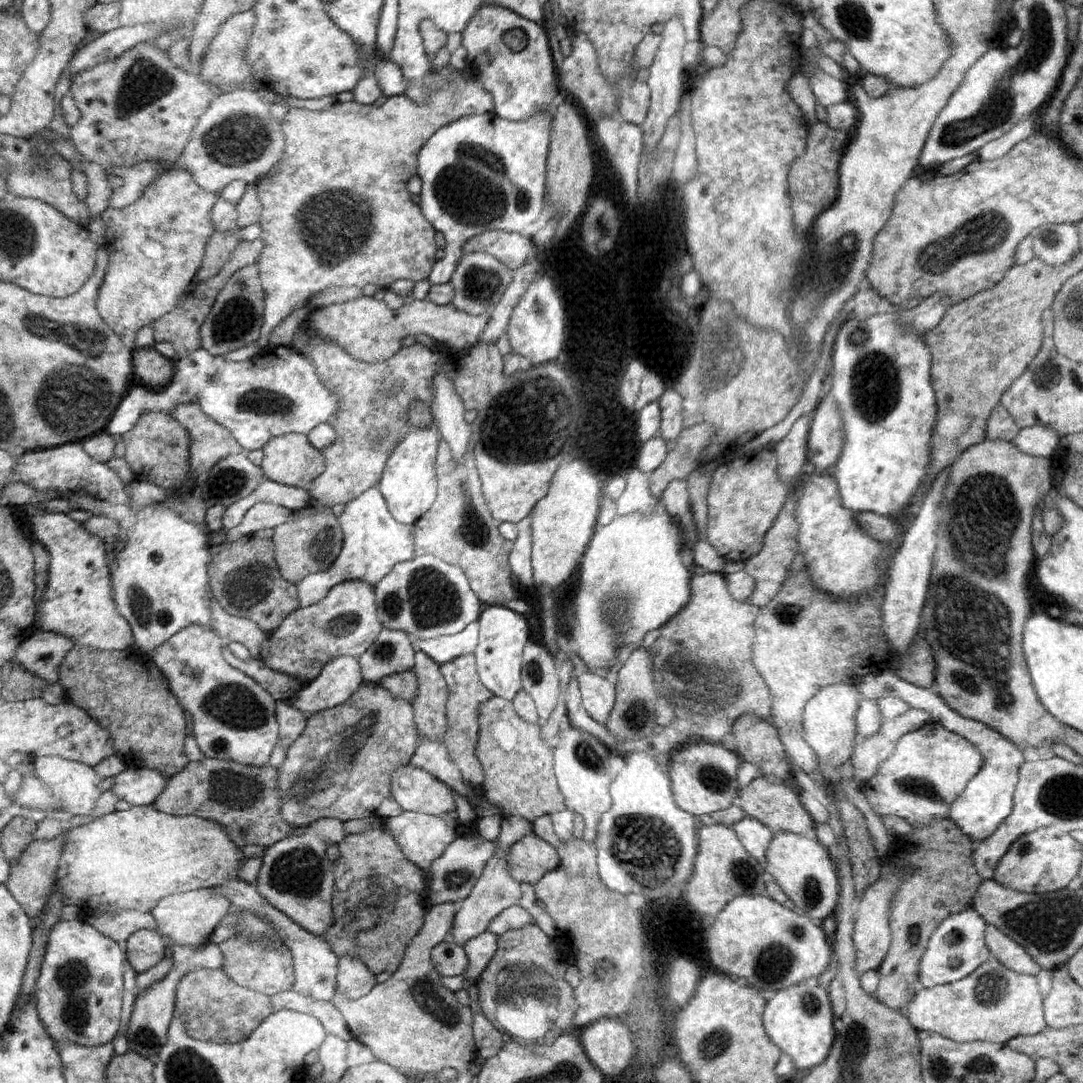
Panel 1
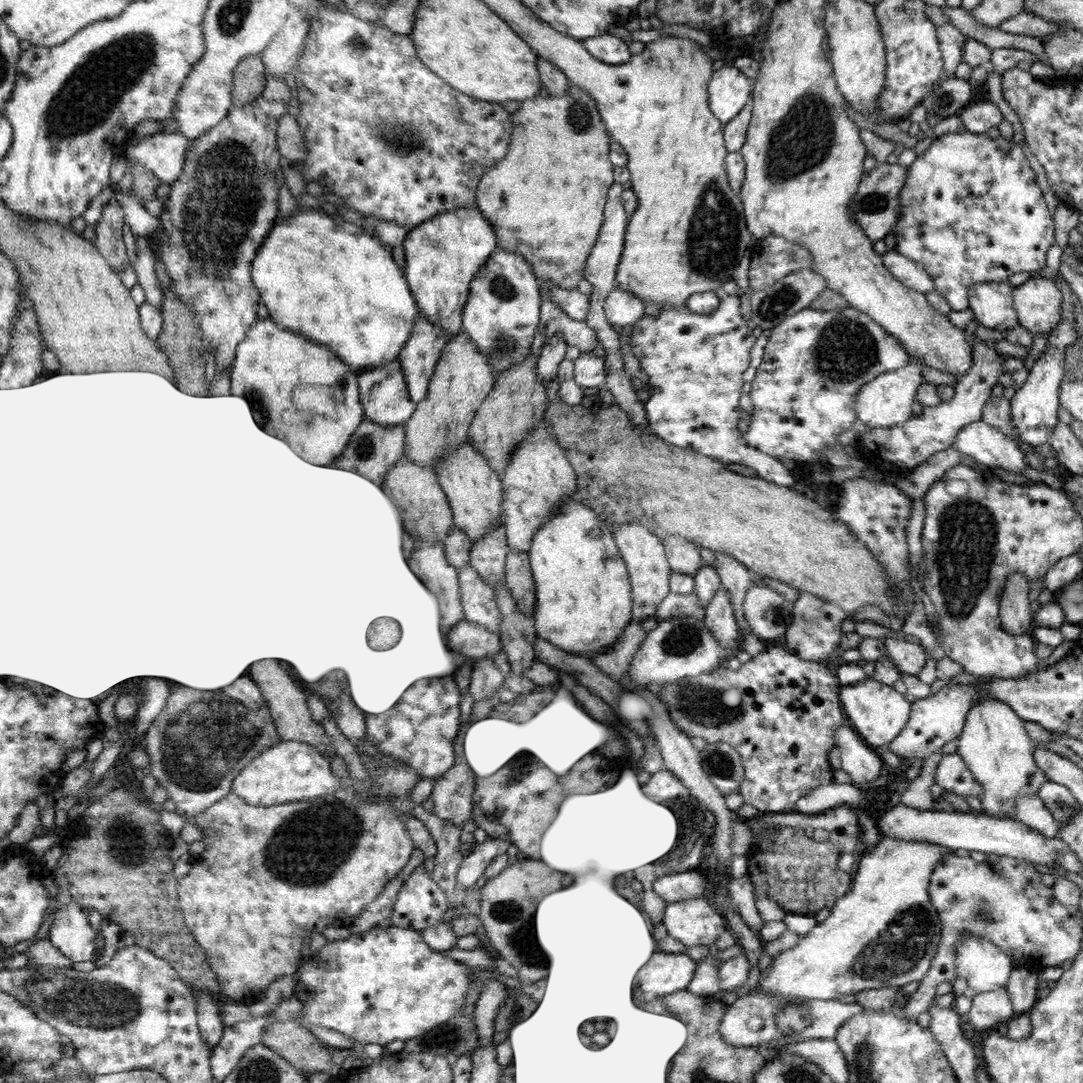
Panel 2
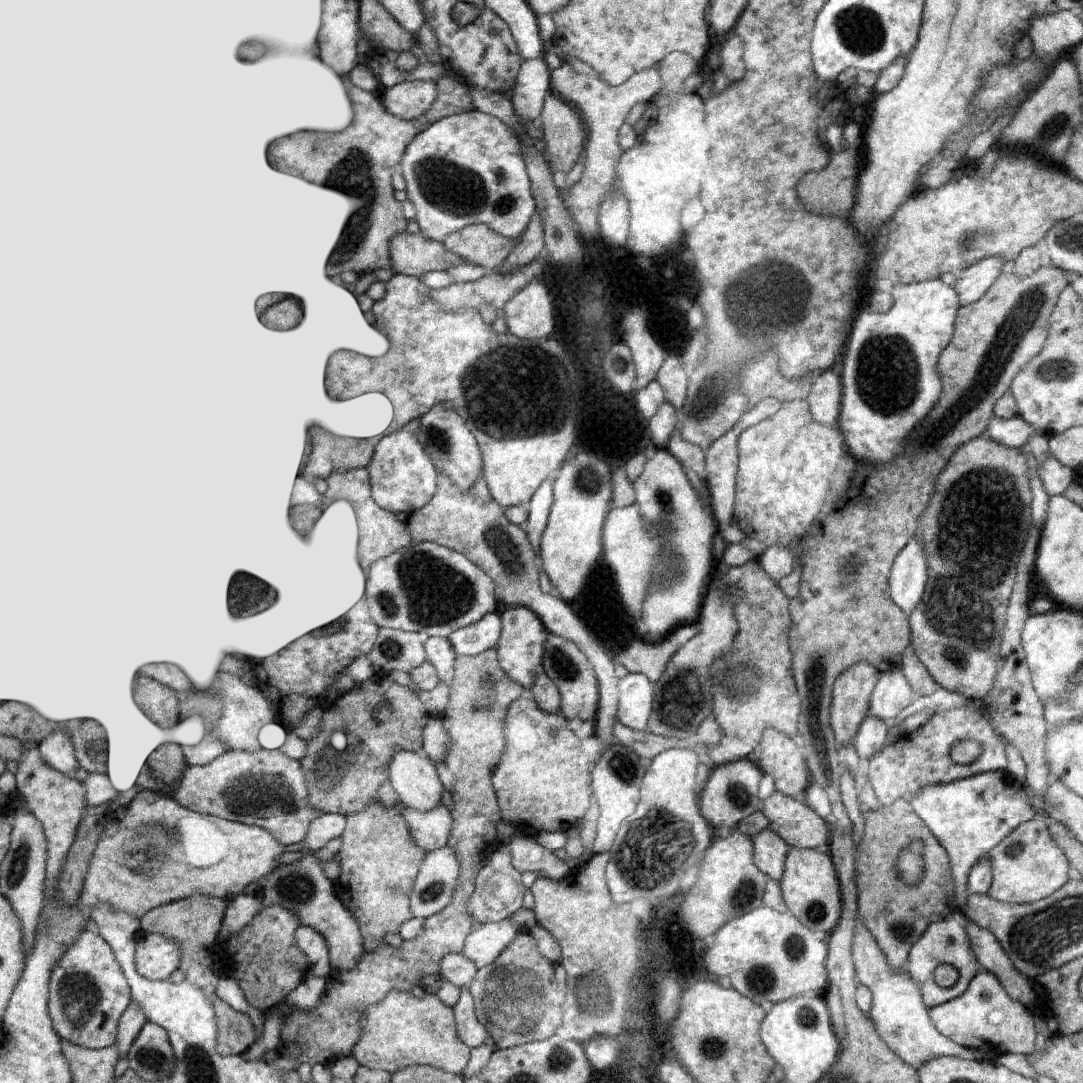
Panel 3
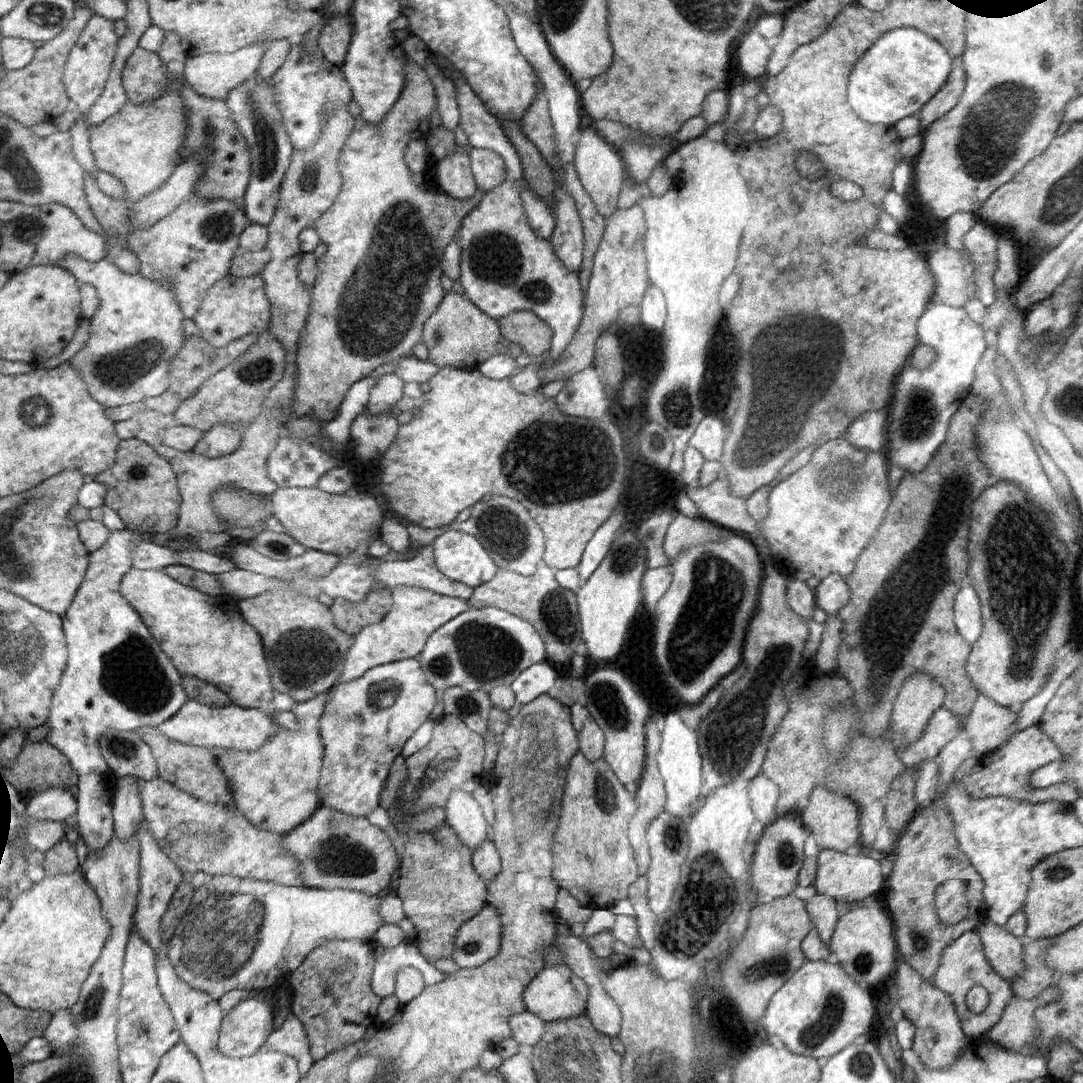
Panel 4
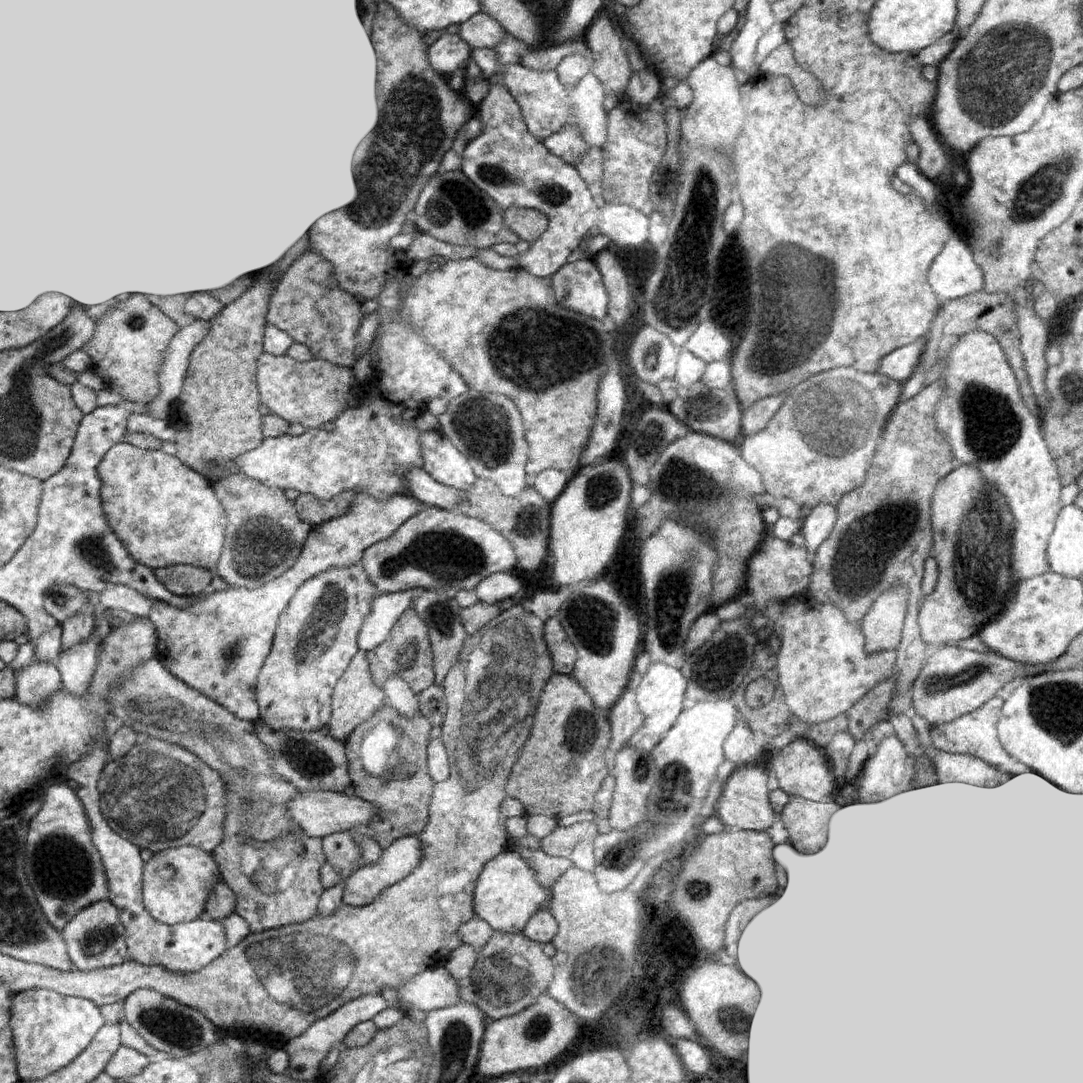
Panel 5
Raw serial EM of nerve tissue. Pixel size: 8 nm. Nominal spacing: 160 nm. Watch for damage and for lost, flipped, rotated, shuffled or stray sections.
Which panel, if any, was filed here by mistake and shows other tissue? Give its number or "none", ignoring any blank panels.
2

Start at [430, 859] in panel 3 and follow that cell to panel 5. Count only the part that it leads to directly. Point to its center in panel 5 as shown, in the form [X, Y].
[366, 882]

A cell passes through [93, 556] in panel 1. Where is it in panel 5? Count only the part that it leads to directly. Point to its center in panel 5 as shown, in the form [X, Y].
[73, 544]

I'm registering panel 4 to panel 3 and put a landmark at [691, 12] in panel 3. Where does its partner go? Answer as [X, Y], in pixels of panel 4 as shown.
[723, 62]

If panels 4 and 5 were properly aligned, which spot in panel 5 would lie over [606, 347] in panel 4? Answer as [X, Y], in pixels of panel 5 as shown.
[607, 242]

